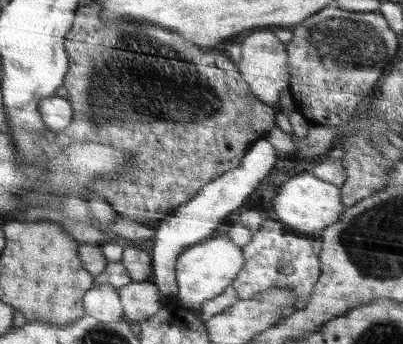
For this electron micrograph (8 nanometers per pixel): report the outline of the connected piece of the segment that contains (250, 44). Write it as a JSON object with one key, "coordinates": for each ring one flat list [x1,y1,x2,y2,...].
{"coordinates":[[258,31,246,37,241,45,241,60,238,62,239,73,249,90,269,106,278,108,280,91,289,89,290,73,288,73,288,54,282,41,278,41,275,31]]}

